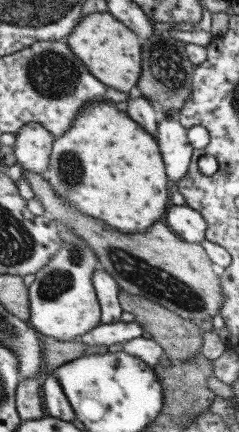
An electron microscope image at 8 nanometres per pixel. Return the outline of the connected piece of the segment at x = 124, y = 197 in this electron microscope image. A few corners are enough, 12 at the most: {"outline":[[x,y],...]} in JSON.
{"outline":[[108,99],[44,177],[83,215],[147,233],[170,205],[160,143]]}

